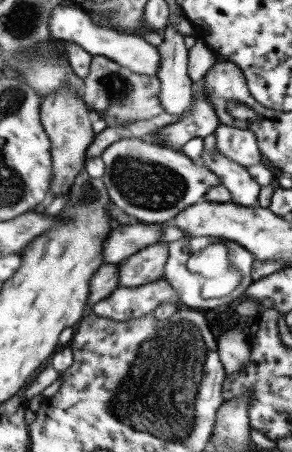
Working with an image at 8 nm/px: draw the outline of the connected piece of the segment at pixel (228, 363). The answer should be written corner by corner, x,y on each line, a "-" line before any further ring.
243,323
229,329
217,338
217,348
226,374
244,370
249,362
251,347
247,335
243,333

